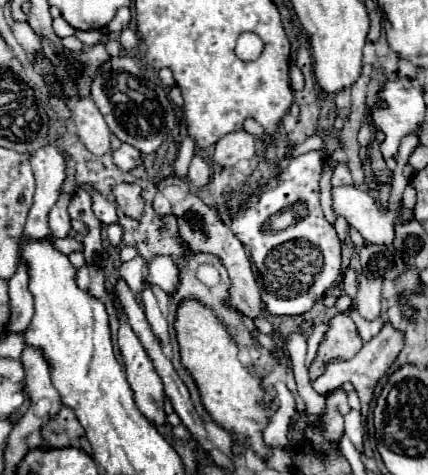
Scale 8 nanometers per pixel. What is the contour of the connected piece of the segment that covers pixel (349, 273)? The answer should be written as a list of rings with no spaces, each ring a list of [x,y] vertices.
[[[352,268],[346,270],[344,274],[344,282],[342,282],[341,294],[348,294],[348,296],[354,298],[357,294],[358,284],[356,284],[356,271]]]

